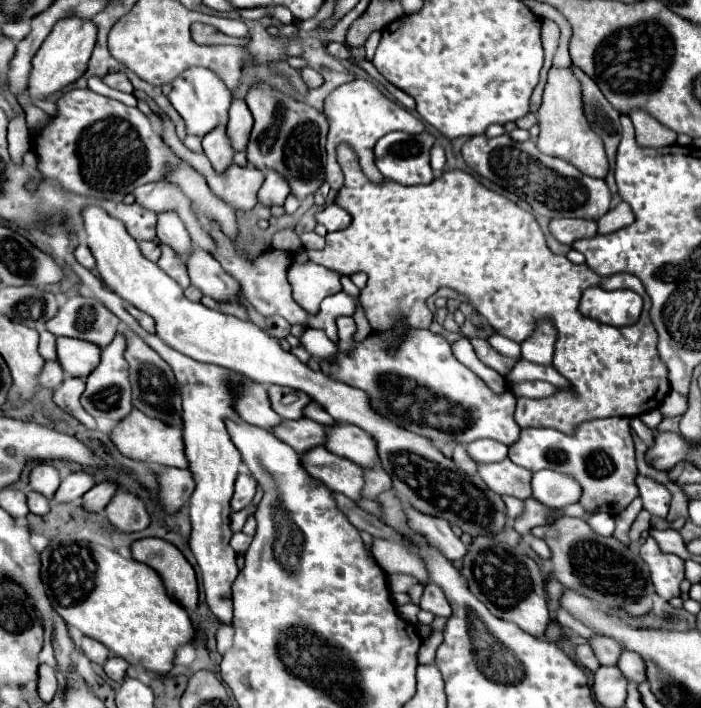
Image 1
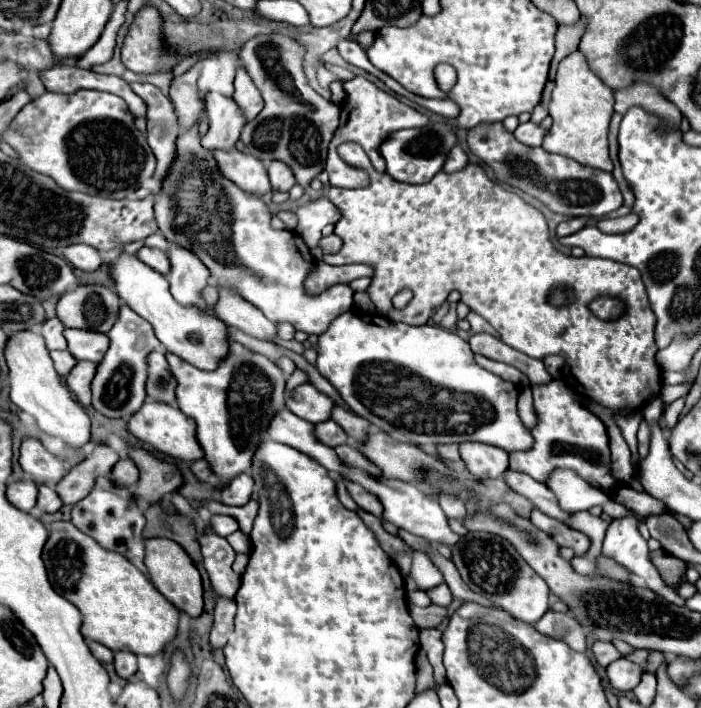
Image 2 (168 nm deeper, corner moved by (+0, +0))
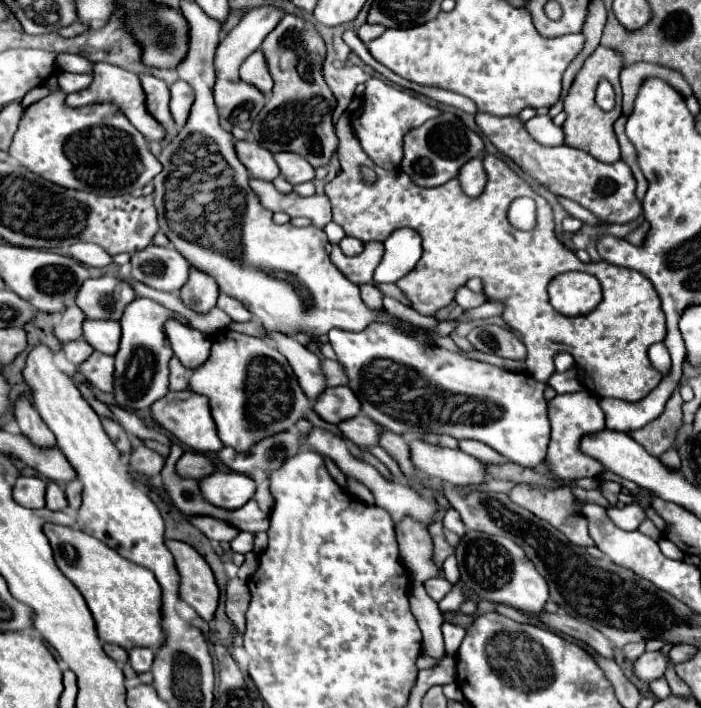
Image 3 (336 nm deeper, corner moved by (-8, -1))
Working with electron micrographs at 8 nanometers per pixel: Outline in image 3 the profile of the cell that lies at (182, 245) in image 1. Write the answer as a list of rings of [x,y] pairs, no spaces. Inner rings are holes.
[[[194,268],[190,272],[188,282],[180,290],[180,296],[182,296],[182,302],[186,304],[186,308],[190,308],[198,314],[210,312],[216,306],[218,294],[220,294],[220,290],[218,290],[216,282],[208,274],[202,274],[200,270],[194,270]]]

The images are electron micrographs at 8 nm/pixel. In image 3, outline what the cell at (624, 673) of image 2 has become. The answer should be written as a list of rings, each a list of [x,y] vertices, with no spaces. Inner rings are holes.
[[[646,652],[634,662],[634,674],[644,682],[652,682],[652,680],[664,676],[666,666],[668,666],[668,656],[666,654]]]

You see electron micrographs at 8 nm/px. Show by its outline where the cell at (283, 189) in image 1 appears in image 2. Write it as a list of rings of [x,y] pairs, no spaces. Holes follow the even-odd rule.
[[[272,161],[268,165],[268,175],[270,175],[270,183],[274,191],[290,191],[296,185],[292,171],[282,161]]]

